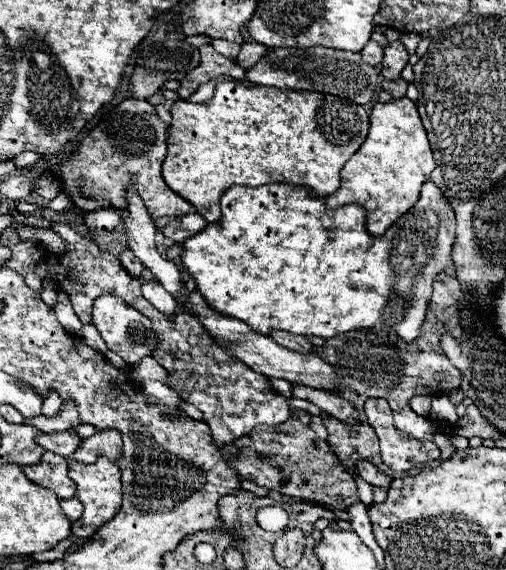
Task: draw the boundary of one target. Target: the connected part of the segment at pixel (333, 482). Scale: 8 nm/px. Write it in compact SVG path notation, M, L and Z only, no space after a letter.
M243 436L235 444L225 446L221 450L221 454L229 460L231 466L235 466L235 470L243 478L247 478L267 490L275 490L275 492L295 498L295 500L333 506L335 510L347 510L349 506L359 502L359 492L357 492L357 484L355 484L353 476L341 466L339 458L335 458L335 452L329 450L329 444L325 440L313 438L311 448L307 448L307 450L303 448L303 456L295 454L293 460L281 458L281 456L266 456L262 460L259 458L259 454L253 454L253 452L255 450L249 446L249 436Z

